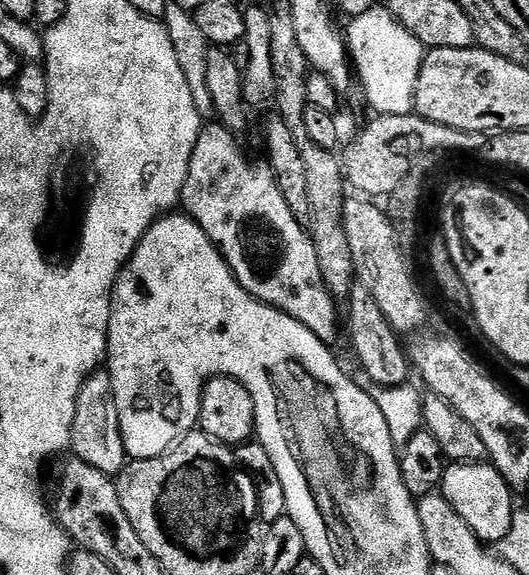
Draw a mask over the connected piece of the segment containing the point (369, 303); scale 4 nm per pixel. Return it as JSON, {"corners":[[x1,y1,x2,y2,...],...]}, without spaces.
{"corners":[[354,283,353,289,349,291,347,301,349,307,349,328,347,324,347,336,349,332,349,344,353,347,353,352,357,355,359,368,367,372,372,382,378,383,385,388,408,385,411,378,411,365,407,355,406,345,402,337,379,310,379,305,372,297,371,290,366,286]]}

